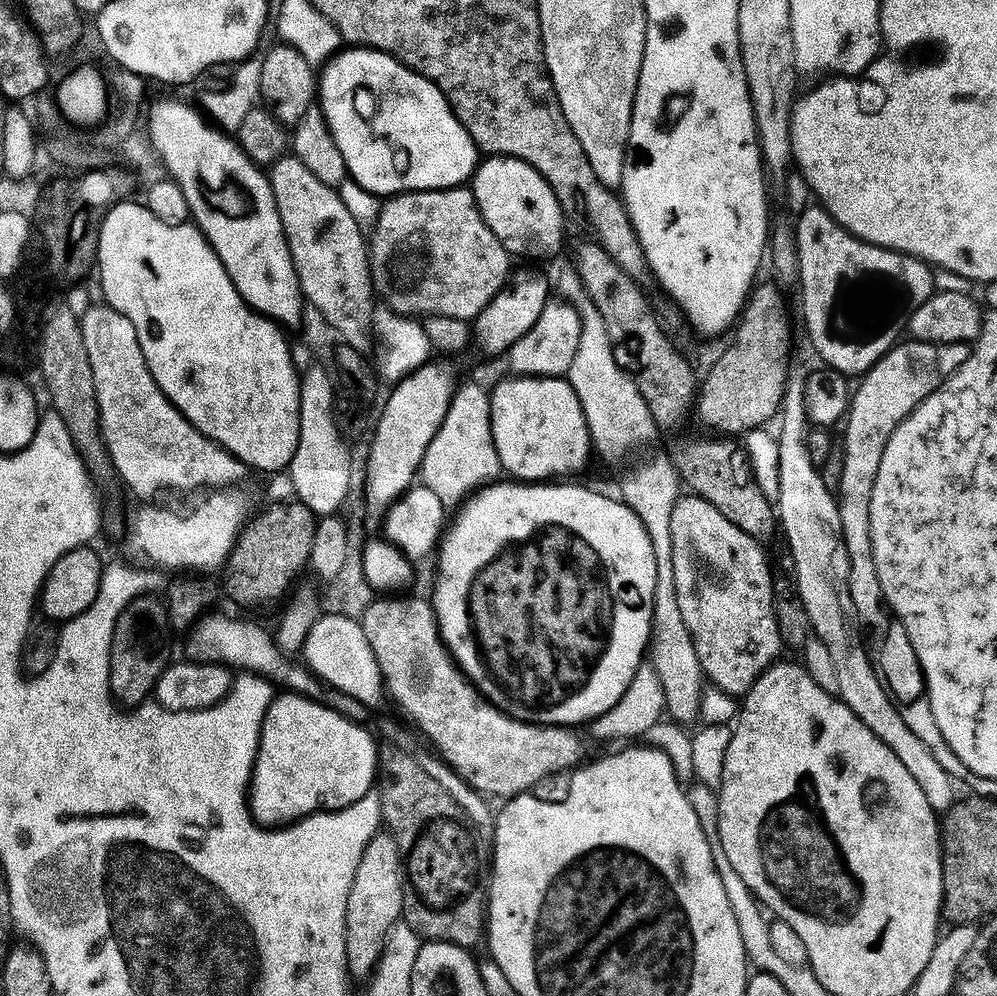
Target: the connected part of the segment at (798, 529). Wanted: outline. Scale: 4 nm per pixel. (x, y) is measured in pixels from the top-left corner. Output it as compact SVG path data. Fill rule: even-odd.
M789 375L781 402L781 418L780 432L776 436L779 446L779 494L776 497L778 520L781 531L786 534L794 562L794 590L802 598L813 635L828 646L833 659L838 679L836 694L901 759L902 766L921 787L926 802L938 814L942 814L955 803L955 783L926 746L924 736L910 728L897 708L899 705L884 690L857 622L857 611L850 597L849 555L846 554L845 540L842 538L839 501L835 493L830 492L819 473L819 467L810 460L810 421L805 406L803 375Z

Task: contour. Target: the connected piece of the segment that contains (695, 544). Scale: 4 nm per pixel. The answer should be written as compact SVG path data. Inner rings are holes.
M684 494L676 501L670 518L672 569L676 591L676 612L692 636L701 673L733 698L743 697L766 669L771 668L782 649L772 592L772 572L764 557L761 541L746 534L726 514L695 494Z

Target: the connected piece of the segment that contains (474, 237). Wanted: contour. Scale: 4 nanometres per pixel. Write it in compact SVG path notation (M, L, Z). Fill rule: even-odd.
M471 187L436 188L433 192L402 192L385 199L383 204L384 209L379 209L377 224L372 230L370 243L368 244L368 266L372 273L373 289L384 288L384 292L388 292L388 296L392 296L392 304L396 304L393 309L394 312L398 308L408 308L405 316L413 318L437 316L436 308L440 308L440 316L443 316L445 312L456 312L454 318L469 322L475 321L476 317L480 315L480 311L491 302L493 296L499 294L505 285L509 283L508 260L510 261L510 253L502 246L502 242L498 242L498 238L494 238L494 230L490 230L490 226L486 226L486 222L476 205ZM416 308L424 308L424 311L419 315Z

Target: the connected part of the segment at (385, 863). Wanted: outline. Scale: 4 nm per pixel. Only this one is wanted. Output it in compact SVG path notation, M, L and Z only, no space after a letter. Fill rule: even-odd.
M377 834L366 846L362 858L358 862L358 870L354 870L354 882L350 882L350 894L346 898L346 918L344 919L344 941L346 942L346 958L349 977L371 977L380 963L380 955L388 943L388 935L405 911L403 890L405 885L405 861L402 859L402 848L397 837Z

